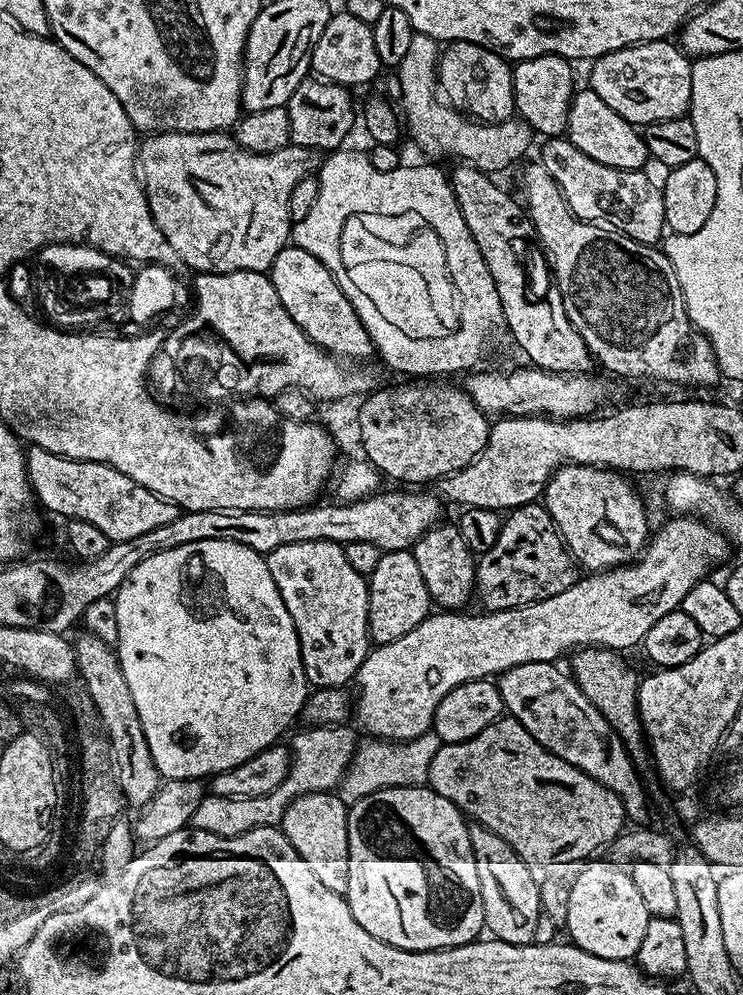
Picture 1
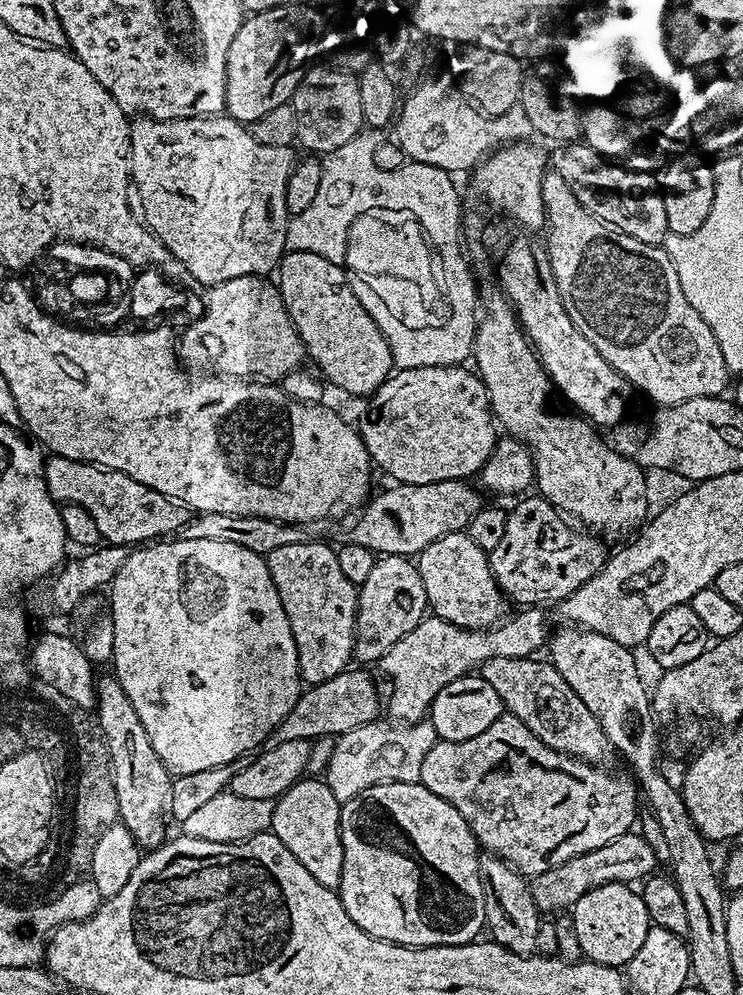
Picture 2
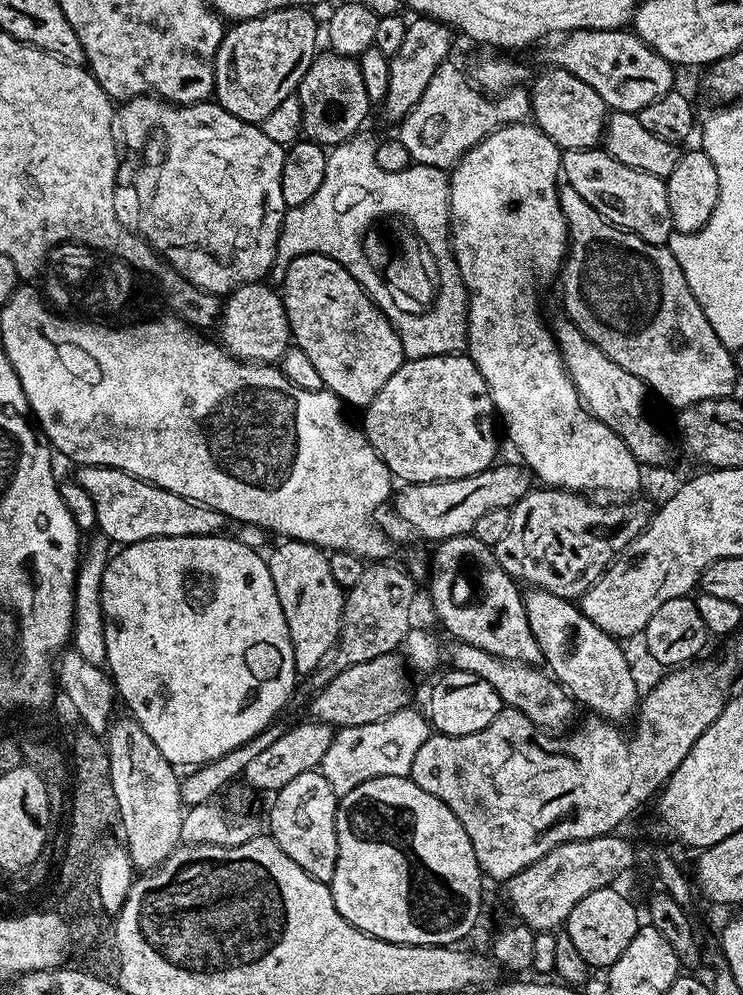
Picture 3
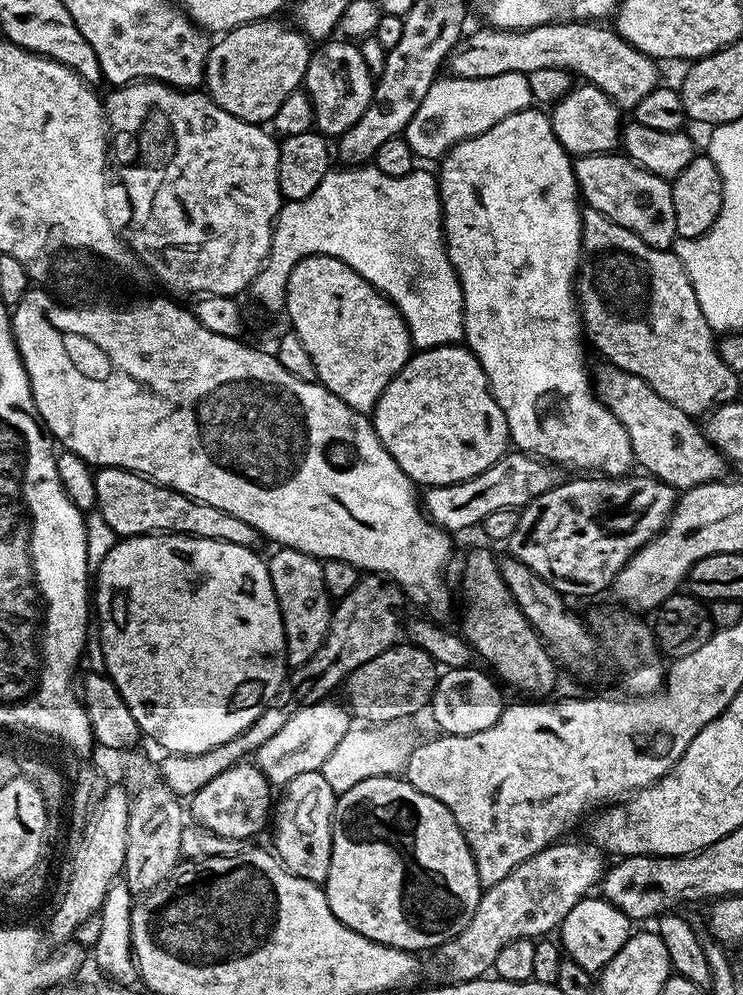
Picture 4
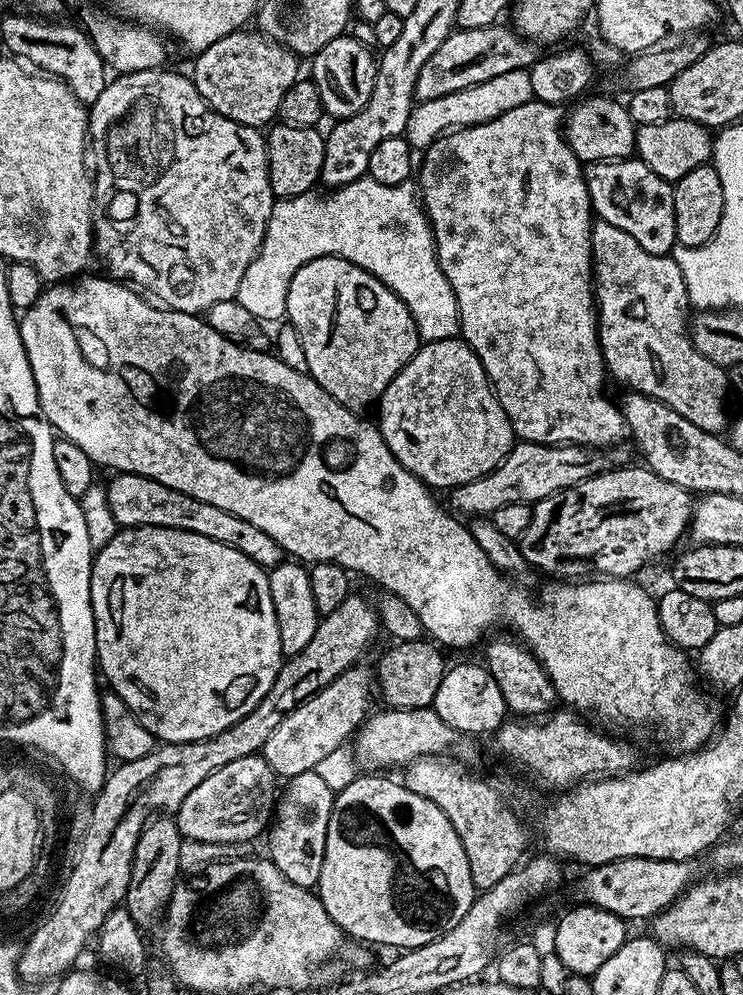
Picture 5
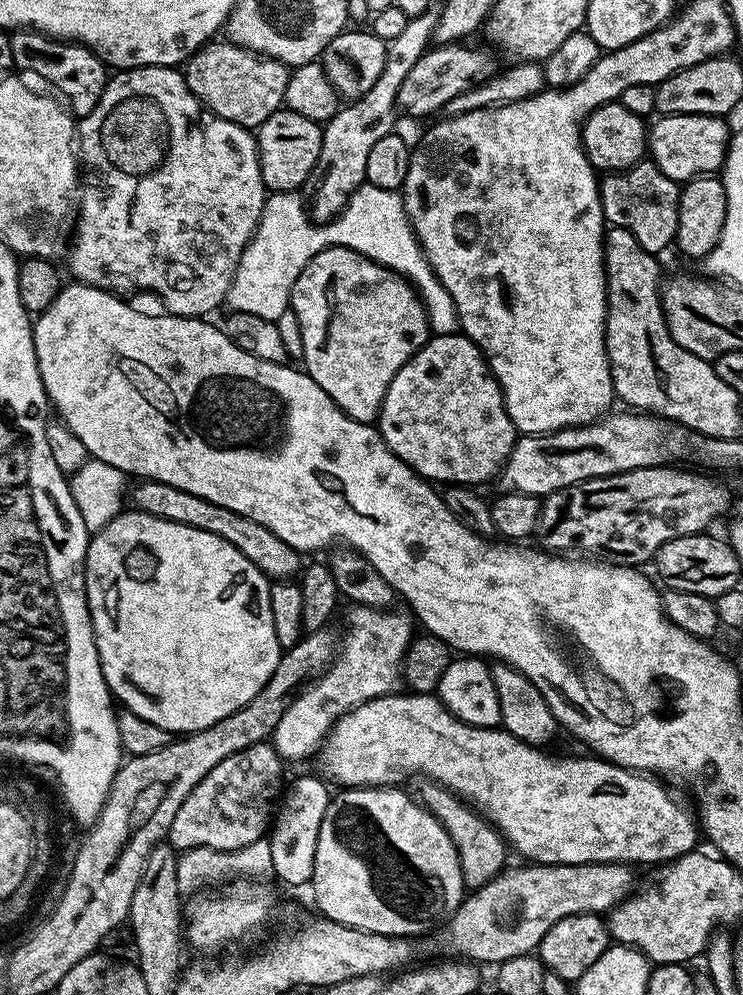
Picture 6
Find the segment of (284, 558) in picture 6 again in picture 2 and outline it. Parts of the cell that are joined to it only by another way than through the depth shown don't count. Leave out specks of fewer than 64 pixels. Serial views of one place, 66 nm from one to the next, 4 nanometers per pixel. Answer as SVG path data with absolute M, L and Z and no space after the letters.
M49 455L44 461L44 481L52 499L60 504L77 504L85 508L94 518L101 537L108 544L123 544L125 546L140 546L157 538L168 538L179 533L180 527L190 519L189 509L166 494L158 494L158 490L150 490L150 486L142 486L134 478L112 468L102 468L98 464L89 464L86 460L71 460L65 456Z

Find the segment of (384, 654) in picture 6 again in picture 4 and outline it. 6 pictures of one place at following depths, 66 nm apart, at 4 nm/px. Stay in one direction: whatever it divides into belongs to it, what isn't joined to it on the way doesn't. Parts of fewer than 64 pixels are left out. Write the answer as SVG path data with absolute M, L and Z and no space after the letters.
M335 699L319 700L305 708L298 709L290 714L290 719L283 724L282 730L270 738L256 752L254 763L273 786L289 784L298 774L319 772L326 762L326 758L337 749L338 742L342 741L350 729L350 712L343 703L335 704Z

